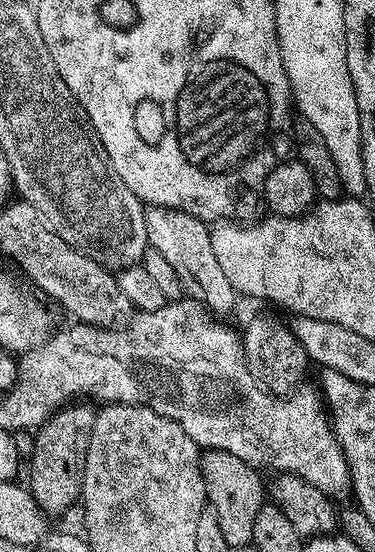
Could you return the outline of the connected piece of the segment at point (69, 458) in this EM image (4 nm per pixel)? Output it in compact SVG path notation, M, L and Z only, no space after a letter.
M69 401L58 407L41 427L35 428L36 440L32 443L32 456L28 459L26 486L34 501L38 501L38 505L49 516L60 515L75 503L77 506L80 499L80 481L84 478L86 449L96 413L97 408L91 402Z

